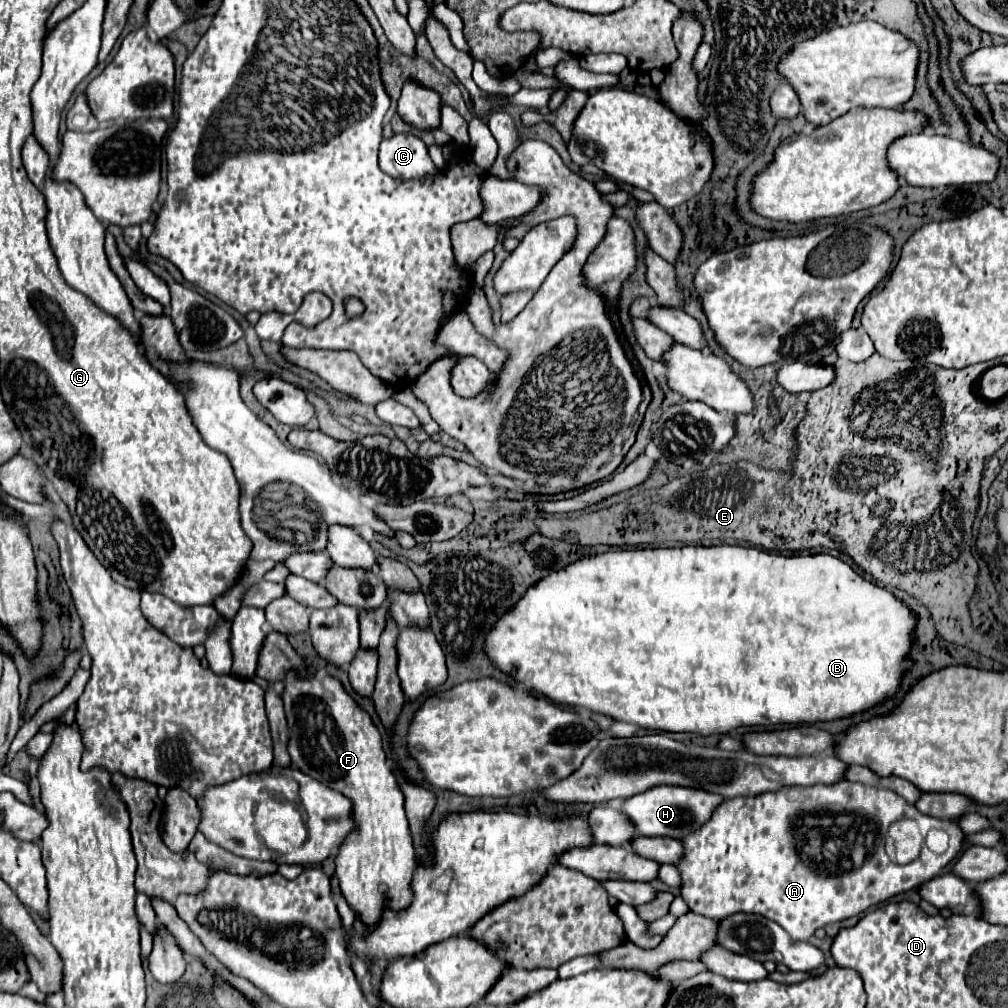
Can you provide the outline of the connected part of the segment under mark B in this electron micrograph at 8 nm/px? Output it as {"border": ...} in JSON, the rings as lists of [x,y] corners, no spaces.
{"border":[[[682,546],[682,548],[646,548],[646,550],[614,550],[614,552],[604,552],[604,554],[596,554],[596,556],[584,556],[582,562],[574,562],[572,566],[566,566],[564,570],[552,572],[548,574],[548,578],[544,578],[544,582],[538,582],[536,586],[528,588],[528,594],[524,594],[524,598],[510,610],[510,614],[504,614],[504,618],[498,618],[496,626],[492,628],[492,634],[488,634],[488,656],[492,660],[494,666],[498,666],[504,672],[510,672],[514,676],[514,680],[522,682],[526,688],[554,700],[556,704],[566,704],[566,706],[574,706],[574,708],[588,708],[592,712],[602,712],[606,716],[612,716],[614,720],[622,720],[622,722],[630,722],[630,724],[638,724],[642,728],[648,730],[662,730],[662,732],[692,732],[692,734],[700,734],[700,736],[710,736],[710,734],[728,734],[730,730],[736,730],[740,726],[776,726],[776,724],[816,724],[816,722],[830,722],[830,720],[840,720],[846,716],[854,716],[858,712],[866,712],[878,704],[882,704],[884,700],[892,698],[902,682],[904,676],[904,660],[916,640],[916,624],[918,624],[918,616],[902,602],[898,600],[892,592],[864,580],[858,572],[854,572],[846,562],[842,562],[840,558],[834,558],[830,554],[796,554],[796,556],[782,556],[782,554],[770,554],[766,550],[758,550],[752,546]]]}

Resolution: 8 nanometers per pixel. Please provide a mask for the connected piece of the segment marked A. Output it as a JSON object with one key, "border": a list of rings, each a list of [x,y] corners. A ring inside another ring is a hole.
{"border":[[[848,780],[838,786],[784,786],[784,790],[778,790],[776,794],[768,792],[722,802],[714,816],[700,830],[696,830],[696,834],[682,840],[684,862],[678,866],[682,874],[682,898],[688,902],[690,910],[700,916],[720,922],[738,912],[758,914],[780,924],[792,940],[806,942],[826,924],[858,916],[878,902],[914,890],[932,880],[960,854],[962,840],[964,832],[956,822],[926,816],[888,788],[864,786]],[[896,818],[916,818],[924,843],[930,831],[944,830],[950,836],[948,850],[934,854],[924,848],[916,862],[896,866],[884,852],[884,834]]]}

